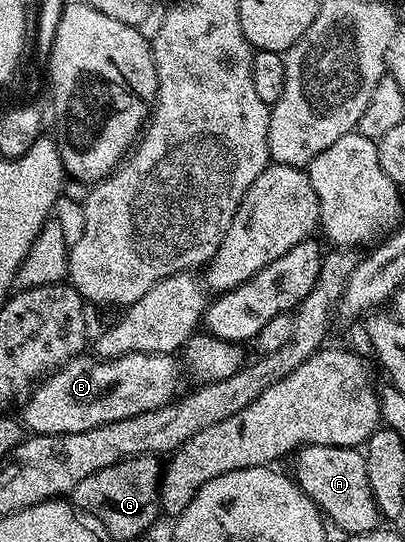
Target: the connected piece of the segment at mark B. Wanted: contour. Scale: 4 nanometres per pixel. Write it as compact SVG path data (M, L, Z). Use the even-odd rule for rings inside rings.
M133 352L111 360L90 354L75 356L25 397L21 423L40 436L80 434L108 422L120 422L120 418L162 408L175 399L178 364L180 368L179 357L168 352Z

